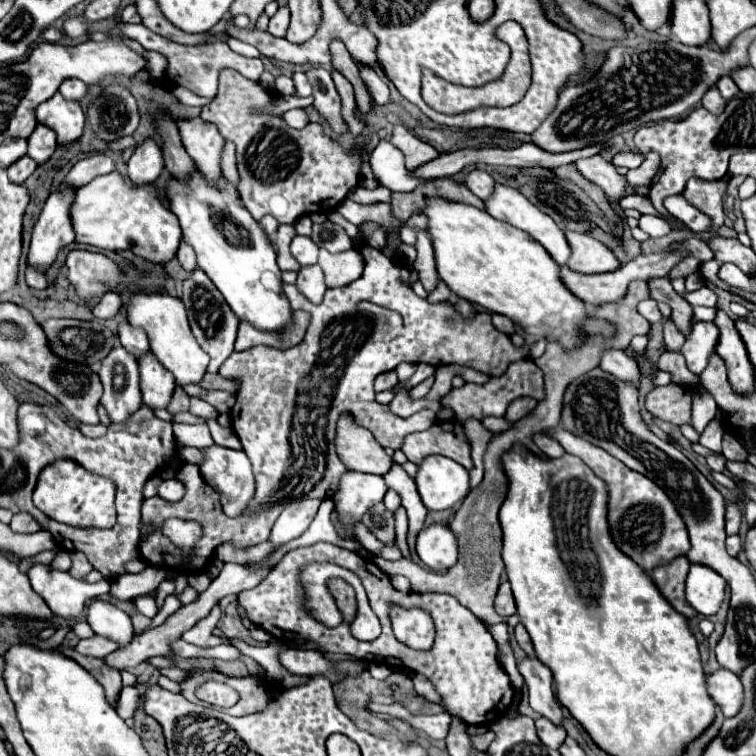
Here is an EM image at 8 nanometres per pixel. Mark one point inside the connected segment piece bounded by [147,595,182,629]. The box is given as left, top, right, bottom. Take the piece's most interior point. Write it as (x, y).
(171, 604)

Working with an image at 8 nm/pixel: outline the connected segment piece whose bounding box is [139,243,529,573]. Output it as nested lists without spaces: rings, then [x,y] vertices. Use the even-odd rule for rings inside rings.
[[[361,243],[359,253],[365,259],[365,271],[363,275],[337,289],[327,289],[325,297],[321,303],[311,303],[299,289],[297,285],[285,285],[283,283],[283,293],[287,295],[289,303],[293,309],[303,309],[311,313],[311,325],[307,329],[305,339],[291,347],[291,349],[273,349],[273,347],[251,347],[245,351],[233,351],[231,357],[219,367],[219,375],[223,377],[233,377],[241,381],[239,391],[235,393],[237,401],[231,409],[231,427],[237,433],[245,455],[249,457],[253,465],[253,475],[255,475],[255,497],[251,499],[247,511],[239,517],[227,517],[223,513],[220,505],[219,495],[212,487],[207,487],[203,481],[199,467],[185,463],[177,475],[179,481],[185,483],[185,497],[177,503],[165,501],[161,497],[151,497],[143,501],[141,517],[143,521],[155,523],[155,533],[141,537],[139,541],[139,555],[145,559],[149,565],[155,567],[165,567],[165,569],[183,569],[187,571],[203,571],[215,551],[217,545],[231,541],[237,547],[249,547],[260,544],[269,538],[269,529],[273,527],[275,519],[283,511],[283,501],[295,501],[299,497],[317,497],[317,499],[327,499],[333,497],[339,477],[345,471],[345,465],[339,461],[335,447],[333,447],[333,437],[335,437],[335,423],[341,411],[349,411],[355,415],[355,419],[367,427],[373,437],[383,445],[391,449],[399,449],[403,439],[409,433],[415,431],[427,431],[435,423],[435,413],[433,411],[419,411],[411,417],[395,417],[391,413],[389,405],[377,403],[375,401],[375,389],[373,381],[379,373],[395,369],[399,363],[425,363],[437,367],[438,365],[459,364],[473,367],[477,371],[483,371],[491,377],[499,377],[507,371],[507,367],[519,359],[529,357],[529,345],[525,343],[523,347],[515,347],[509,339],[509,335],[497,331],[491,323],[491,315],[487,311],[477,311],[471,317],[463,317],[455,305],[449,301],[441,303],[429,303],[427,299],[415,295],[411,285],[407,285],[401,279],[403,263],[387,257],[383,251]],[[169,517],[179,517],[179,519],[193,519],[203,525],[203,537],[195,547],[195,553],[191,555],[189,561],[179,557],[177,547],[159,531],[161,523]]]

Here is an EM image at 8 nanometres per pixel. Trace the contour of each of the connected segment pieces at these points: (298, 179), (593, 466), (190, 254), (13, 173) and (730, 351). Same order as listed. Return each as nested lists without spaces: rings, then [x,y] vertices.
[[[223,69],[219,73],[219,93],[217,97],[201,109],[201,119],[217,125],[223,139],[233,141],[237,147],[237,163],[241,173],[239,195],[243,197],[243,205],[247,211],[259,221],[263,215],[273,215],[279,223],[295,223],[301,215],[309,213],[329,213],[339,205],[349,191],[353,191],[361,181],[361,163],[369,137],[361,143],[353,143],[351,147],[343,147],[337,139],[325,135],[321,123],[309,123],[303,129],[293,129],[285,123],[281,115],[265,113],[263,107],[269,107],[277,101],[277,93],[265,89],[259,81],[247,81],[235,69]]]
[[[561,425],[557,429],[549,429],[547,433],[555,437],[567,453],[581,457],[581,461],[609,485],[611,535],[617,547],[623,553],[627,553],[635,563],[639,563],[645,571],[651,571],[655,565],[667,563],[673,557],[685,555],[689,551],[687,527],[681,515],[677,513],[673,501],[669,501],[667,493],[663,493],[661,487],[657,487],[651,479],[643,477],[641,473],[627,469],[627,465],[623,465],[621,461],[615,461],[615,457],[611,457],[605,449],[593,447],[581,437],[575,437],[573,433],[563,431]]]
[[[181,239],[179,251],[177,251],[177,259],[179,259],[179,263],[183,265],[183,269],[185,269],[187,273],[191,273],[191,271],[195,269],[195,265],[197,265],[197,261],[195,261],[195,251],[193,251],[191,245],[187,245],[187,241],[183,241],[183,239]]]
[[[23,155],[19,161],[15,161],[15,165],[11,165],[9,169],[7,169],[7,173],[9,173],[9,179],[11,181],[17,181],[17,183],[23,183],[33,171],[35,171],[35,161],[31,161],[31,157],[27,157],[27,155]]]
[[[717,311],[715,323],[721,331],[717,343],[717,355],[727,365],[727,375],[733,391],[739,395],[755,393],[755,367],[747,357],[747,347],[743,345],[743,339],[735,329],[733,319],[727,317],[727,313]]]

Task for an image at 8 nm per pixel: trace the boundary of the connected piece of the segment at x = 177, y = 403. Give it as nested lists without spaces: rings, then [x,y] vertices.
[[[176,387],[173,393],[173,399],[171,399],[167,411],[169,411],[171,415],[175,415],[175,413],[183,413],[183,411],[189,411],[189,401],[191,401],[191,397],[189,397],[181,387]]]

